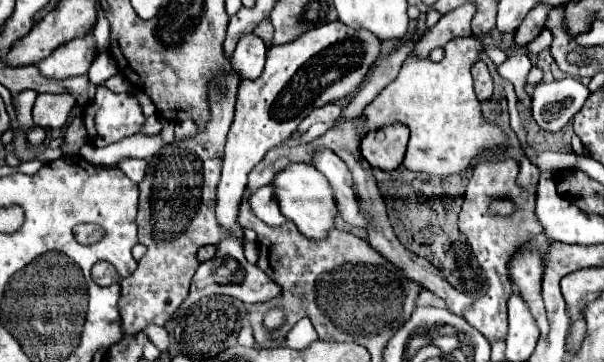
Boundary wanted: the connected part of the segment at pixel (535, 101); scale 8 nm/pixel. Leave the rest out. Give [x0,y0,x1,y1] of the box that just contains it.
[532,79,588,131]

